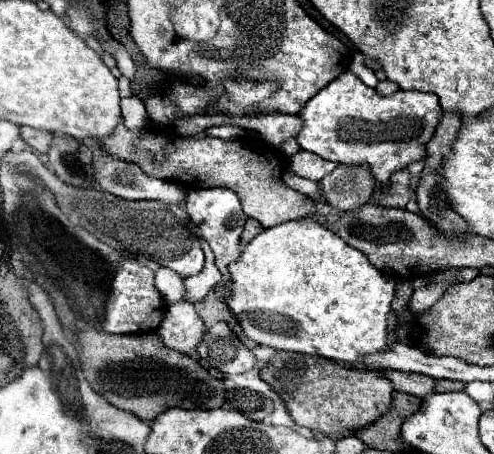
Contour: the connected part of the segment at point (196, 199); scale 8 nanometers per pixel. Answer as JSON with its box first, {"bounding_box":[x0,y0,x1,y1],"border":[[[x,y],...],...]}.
{"bounding_box":[186,188,246,284],"border":[[[200,188],[200,190],[190,190],[186,196],[186,212],[190,214],[192,222],[200,228],[202,236],[210,244],[212,252],[216,254],[216,266],[222,272],[222,284],[230,284],[230,274],[228,274],[228,264],[240,258],[240,234],[242,226],[246,222],[246,214],[242,212],[240,198],[236,192],[230,188]]]}

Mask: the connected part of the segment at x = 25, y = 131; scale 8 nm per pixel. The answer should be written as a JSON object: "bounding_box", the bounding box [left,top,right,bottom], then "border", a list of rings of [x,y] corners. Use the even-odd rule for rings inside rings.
{"bounding_box":[20,126,52,154],"border":[[[20,126],[20,136],[26,140],[28,146],[32,146],[34,150],[38,150],[40,154],[46,154],[46,150],[50,148],[50,140],[52,134],[50,132],[42,132],[42,130],[34,130],[30,126]]]}

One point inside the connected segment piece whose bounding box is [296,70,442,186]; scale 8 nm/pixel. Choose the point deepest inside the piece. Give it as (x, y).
(346, 122)

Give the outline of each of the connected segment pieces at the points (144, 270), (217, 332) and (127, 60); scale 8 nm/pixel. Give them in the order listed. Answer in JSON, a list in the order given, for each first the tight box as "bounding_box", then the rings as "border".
[{"bounding_box":[102,260,166,334],"border":[[[120,260],[112,282],[112,292],[106,302],[106,318],[102,328],[110,334],[142,334],[154,332],[162,322],[166,304],[154,286],[154,268],[138,260]]]},{"bounding_box":[198,324,256,374],"border":[[[214,324],[210,336],[206,334],[198,344],[198,356],[206,366],[216,368],[222,374],[242,374],[254,368],[256,358],[226,324]]]},{"bounding_box":[114,42,134,80],"border":[[[116,42],[114,46],[116,46],[116,54],[114,54],[114,58],[116,58],[116,64],[118,64],[122,76],[126,76],[126,78],[132,80],[132,78],[134,78],[134,62],[132,62],[130,54],[126,52],[126,48],[124,48],[120,42]]]}]

